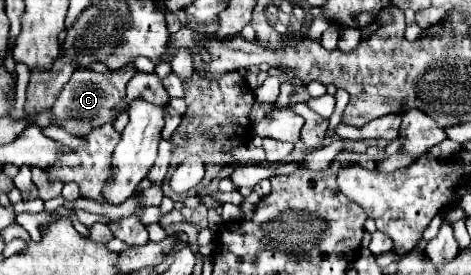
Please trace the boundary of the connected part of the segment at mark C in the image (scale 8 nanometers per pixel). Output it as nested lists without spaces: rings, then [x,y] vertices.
[[[127,65],[117,71],[95,73],[95,71],[75,71],[71,81],[63,87],[61,95],[53,105],[53,119],[57,125],[65,127],[71,135],[81,135],[81,131],[89,131],[87,127],[101,127],[107,121],[113,121],[115,115],[111,107],[115,107],[125,97],[125,85],[135,75],[135,67]]]

